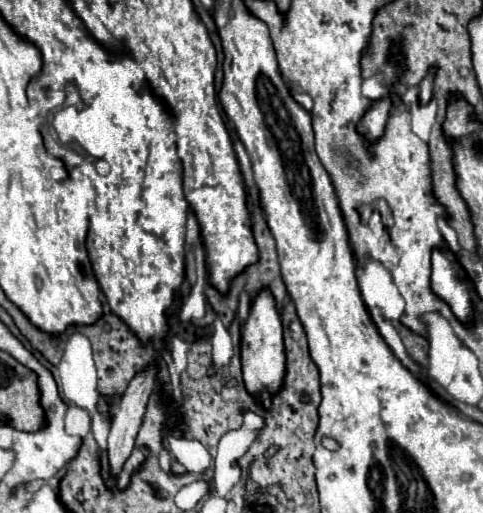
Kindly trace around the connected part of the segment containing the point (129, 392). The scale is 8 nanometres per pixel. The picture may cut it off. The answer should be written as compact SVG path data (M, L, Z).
M151 367L147 371L141 371L137 373L129 387L125 389L119 405L115 407L113 411L113 421L111 421L111 433L109 433L109 447L107 447L107 455L109 455L109 479L105 481L107 489L109 491L115 491L117 489L117 479L119 479L119 473L127 461L127 457L131 455L133 451L133 443L135 443L135 437L137 437L137 431L141 427L141 417L145 415L145 407L147 407L147 399L155 387L155 375L157 375L157 369Z

